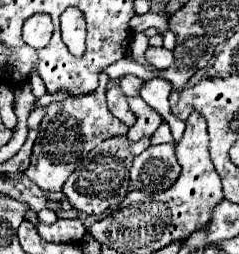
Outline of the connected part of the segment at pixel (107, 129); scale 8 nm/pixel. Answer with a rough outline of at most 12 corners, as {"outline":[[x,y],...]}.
{"outline":[[95,93],[51,103],[25,175],[61,191],[101,141],[127,135]]}

